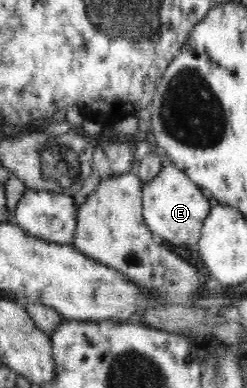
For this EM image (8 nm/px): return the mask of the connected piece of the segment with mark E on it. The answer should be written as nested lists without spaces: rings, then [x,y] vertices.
[[[163,152],[161,154],[163,154],[160,157],[162,168],[142,187],[143,220],[159,240],[166,240],[177,246],[195,248],[201,236],[203,221],[207,218],[212,205],[202,194],[200,187],[176,167]]]

